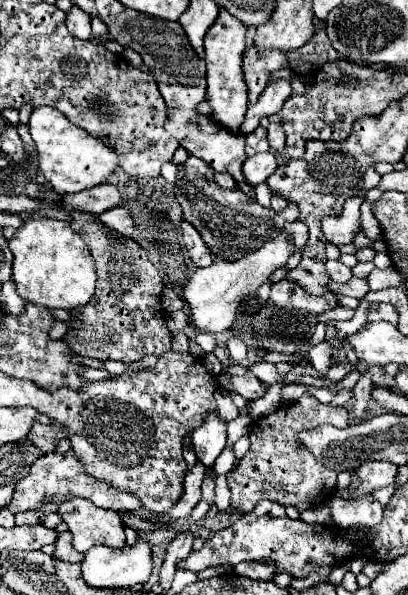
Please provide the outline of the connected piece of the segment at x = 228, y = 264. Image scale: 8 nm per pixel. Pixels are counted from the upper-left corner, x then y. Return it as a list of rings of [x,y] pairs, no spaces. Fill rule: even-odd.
[[[281,233],[277,239],[265,243],[261,249],[241,257],[239,261],[215,259],[209,267],[197,269],[193,277],[183,285],[183,295],[191,309],[191,325],[197,331],[225,333],[233,325],[235,315],[239,313],[239,301],[243,301],[247,293],[255,293],[275,269],[285,265],[291,253],[293,253],[291,241],[285,233]]]

